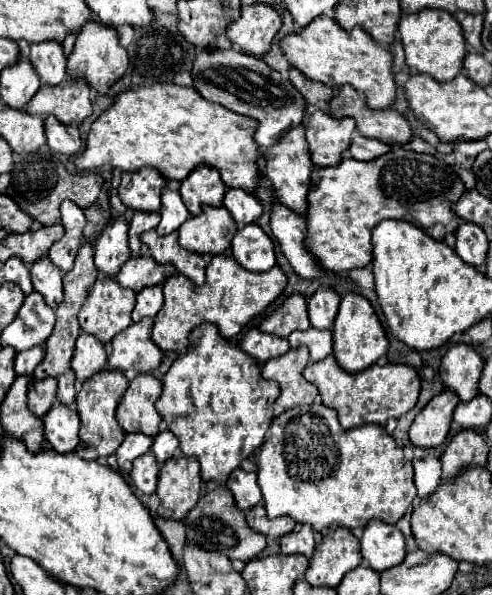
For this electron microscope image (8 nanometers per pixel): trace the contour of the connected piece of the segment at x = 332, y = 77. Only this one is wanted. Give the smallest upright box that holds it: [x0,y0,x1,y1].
[281,16,397,110]

